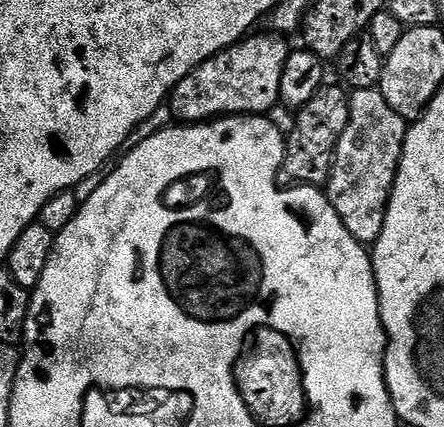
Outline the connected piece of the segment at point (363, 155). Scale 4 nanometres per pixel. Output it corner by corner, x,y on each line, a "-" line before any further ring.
378,88
353,89
348,103
349,121
335,144
325,194
354,239
371,247
384,228
384,215
409,125
389,107

